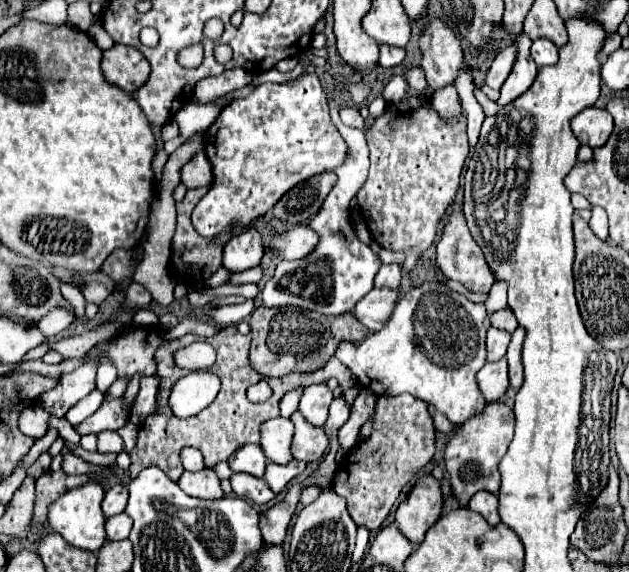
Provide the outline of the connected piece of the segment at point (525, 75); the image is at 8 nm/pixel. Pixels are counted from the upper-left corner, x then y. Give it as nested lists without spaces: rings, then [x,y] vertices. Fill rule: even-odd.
[[[519,33],[513,39],[513,45],[517,47],[517,59],[513,63],[513,69],[507,77],[507,81],[501,87],[501,97],[499,97],[499,105],[507,105],[513,99],[517,99],[521,93],[525,93],[537,75],[537,65],[533,63],[531,55],[529,55],[529,47],[531,47],[531,39],[525,33]]]

